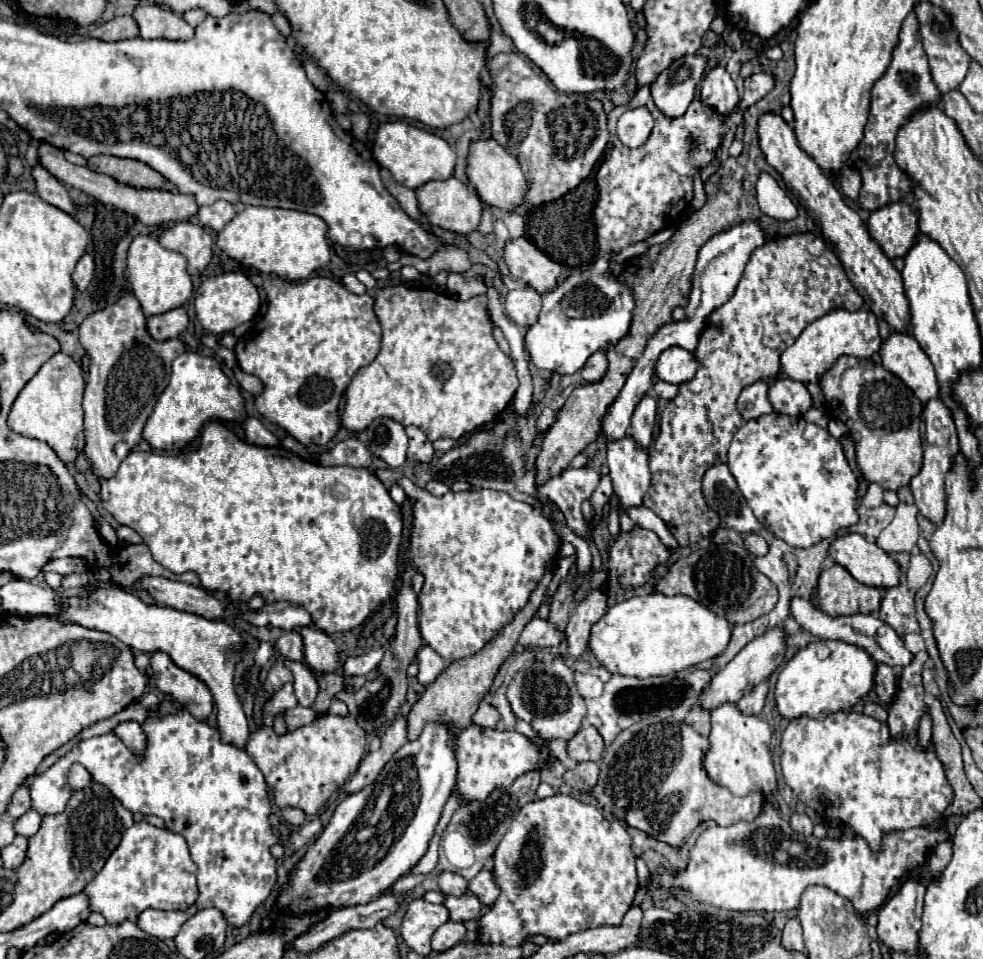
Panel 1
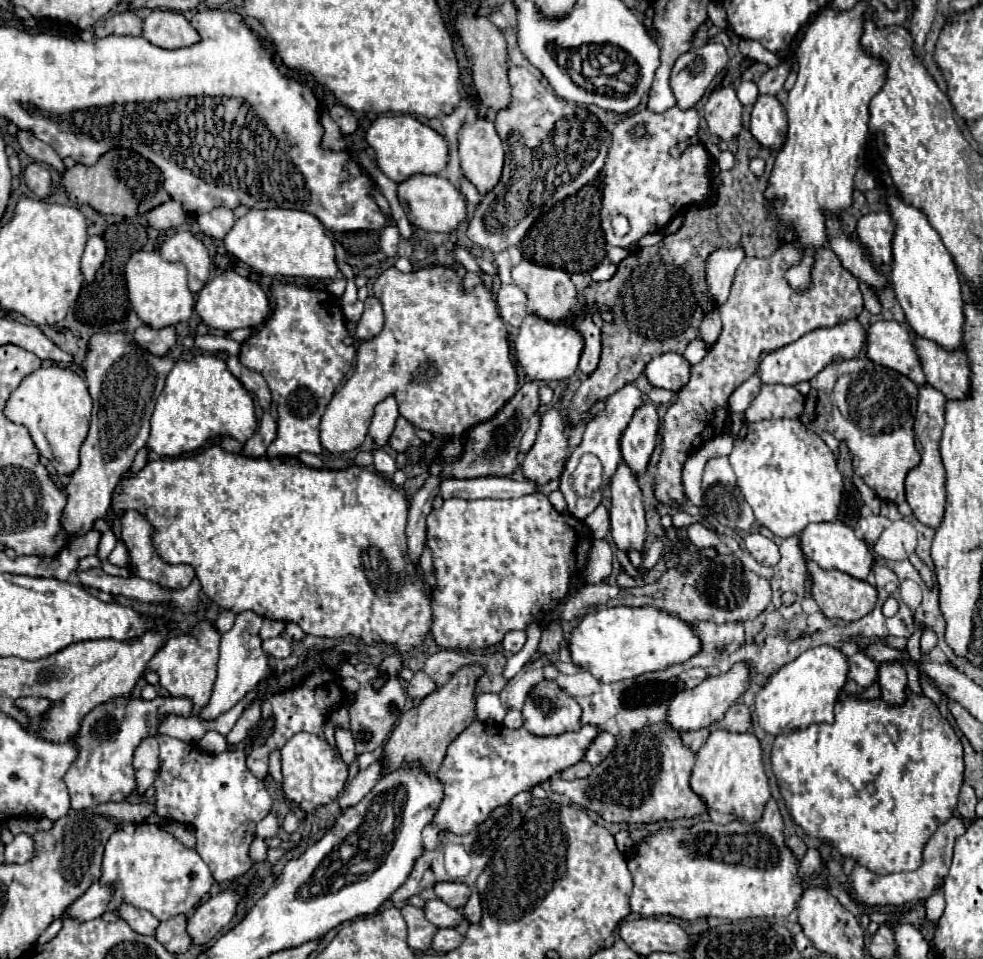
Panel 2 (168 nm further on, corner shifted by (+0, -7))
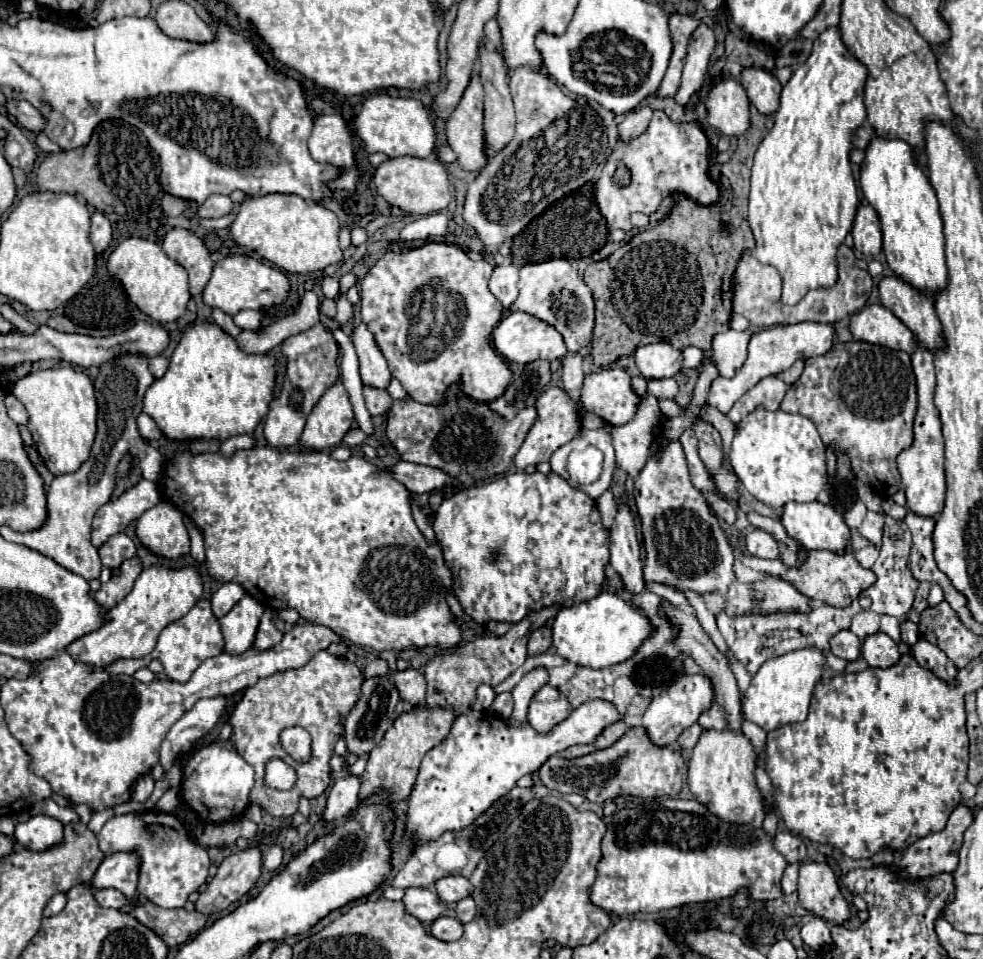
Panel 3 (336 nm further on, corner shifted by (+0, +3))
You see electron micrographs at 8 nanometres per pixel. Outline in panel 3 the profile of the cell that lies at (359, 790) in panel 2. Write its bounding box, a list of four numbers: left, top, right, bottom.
[321,774,361,822]

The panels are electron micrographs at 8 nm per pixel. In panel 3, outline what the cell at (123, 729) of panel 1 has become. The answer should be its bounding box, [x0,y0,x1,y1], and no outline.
[131,776,155,802]

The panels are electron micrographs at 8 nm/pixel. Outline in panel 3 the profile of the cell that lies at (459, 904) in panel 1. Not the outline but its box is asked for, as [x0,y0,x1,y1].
[401,888,445,922]

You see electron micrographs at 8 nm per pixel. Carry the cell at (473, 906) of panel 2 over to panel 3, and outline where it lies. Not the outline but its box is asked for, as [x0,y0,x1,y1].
[455,896,475,924]

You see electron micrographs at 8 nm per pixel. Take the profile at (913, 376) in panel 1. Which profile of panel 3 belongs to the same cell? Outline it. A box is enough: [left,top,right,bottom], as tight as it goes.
[849,304,915,350]

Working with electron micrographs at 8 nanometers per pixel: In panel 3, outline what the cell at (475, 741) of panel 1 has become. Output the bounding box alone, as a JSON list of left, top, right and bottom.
[405,698,623,844]

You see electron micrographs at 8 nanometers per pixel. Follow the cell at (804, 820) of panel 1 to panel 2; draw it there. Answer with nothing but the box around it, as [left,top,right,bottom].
[787,834,807,860]

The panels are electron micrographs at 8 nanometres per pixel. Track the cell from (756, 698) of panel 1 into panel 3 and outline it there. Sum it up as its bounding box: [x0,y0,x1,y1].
[697,704,727,730]

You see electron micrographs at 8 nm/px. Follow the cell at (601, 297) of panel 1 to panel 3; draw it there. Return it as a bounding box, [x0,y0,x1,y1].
[491,310,567,364]

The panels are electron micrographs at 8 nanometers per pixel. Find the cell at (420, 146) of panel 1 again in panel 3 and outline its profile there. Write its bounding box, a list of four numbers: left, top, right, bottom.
[355,92,435,158]

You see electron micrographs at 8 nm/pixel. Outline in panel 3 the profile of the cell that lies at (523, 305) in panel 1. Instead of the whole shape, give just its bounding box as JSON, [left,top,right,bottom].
[489,264,519,308]

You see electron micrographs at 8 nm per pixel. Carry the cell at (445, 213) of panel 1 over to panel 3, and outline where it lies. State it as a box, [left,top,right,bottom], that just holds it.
[373,156,451,214]

